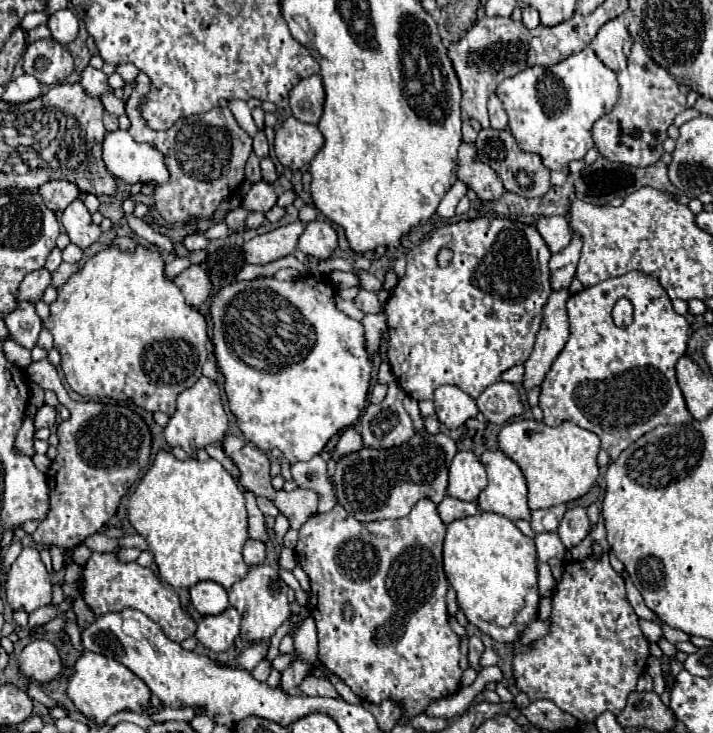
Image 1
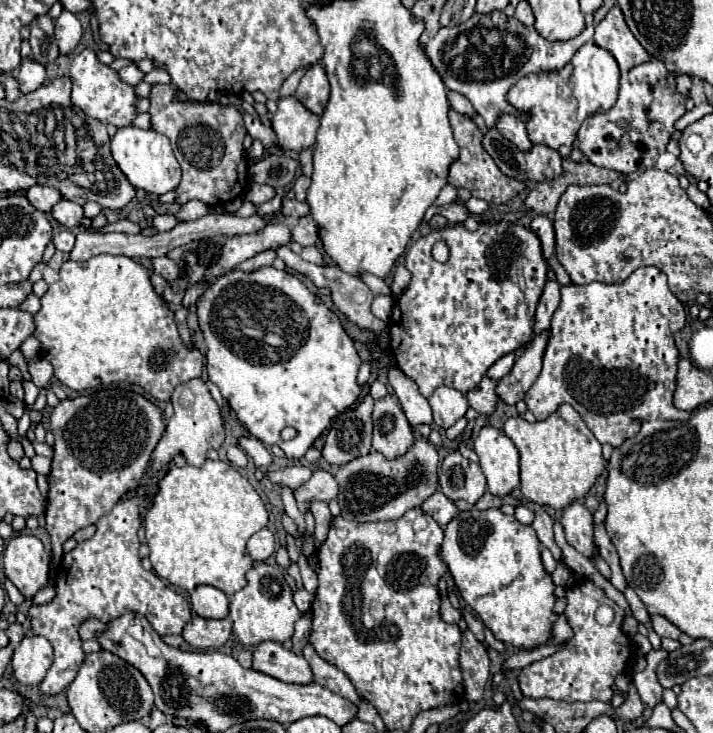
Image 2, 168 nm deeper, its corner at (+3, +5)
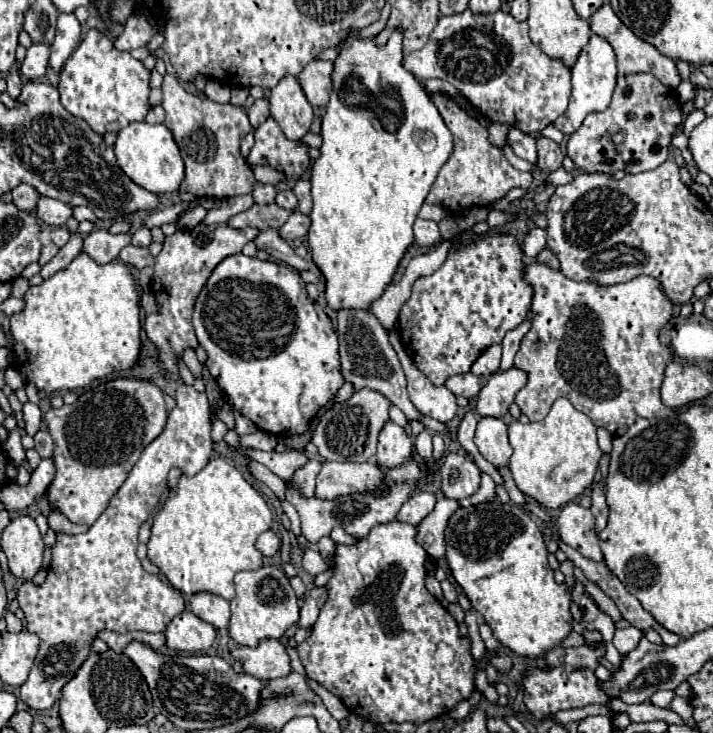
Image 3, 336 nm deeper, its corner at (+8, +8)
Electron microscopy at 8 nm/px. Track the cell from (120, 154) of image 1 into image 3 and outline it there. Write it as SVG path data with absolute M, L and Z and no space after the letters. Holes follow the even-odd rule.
M130 123L118 133L116 145L114 145L116 161L120 169L140 187L148 189L150 193L170 193L178 191L180 181L184 179L184 163L180 157L180 151L172 139L172 133L160 123L160 125L148 125L148 123Z

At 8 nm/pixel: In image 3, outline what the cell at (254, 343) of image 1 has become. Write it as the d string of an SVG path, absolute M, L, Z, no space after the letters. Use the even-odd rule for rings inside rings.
M230 255L210 275L194 305L194 331L206 349L206 367L226 393L228 403L254 425L272 435L298 437L310 429L316 413L344 385L340 373L338 335L324 309L306 293L300 273L274 261Z

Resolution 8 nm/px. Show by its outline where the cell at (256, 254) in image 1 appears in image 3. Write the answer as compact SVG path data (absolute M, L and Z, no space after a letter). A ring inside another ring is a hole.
M222 223L222 225L218 225L216 235L208 247L198 247L190 239L190 233L182 231L182 229L164 239L164 249L156 257L154 281L152 281L152 291L156 295L156 303L158 303L158 315L148 315L144 329L146 329L148 339L152 339L158 345L160 363L170 379L178 377L178 367L174 361L176 355L180 357L188 345L192 349L196 349L196 345L198 345L194 329L192 329L192 309L194 309L194 301L196 301L198 293L202 291L202 287L208 281L214 267L220 261L224 261L226 257L238 255L248 241L256 239L256 233L260 233L260 231L252 229L252 227L238 231L238 229L230 229L226 223Z

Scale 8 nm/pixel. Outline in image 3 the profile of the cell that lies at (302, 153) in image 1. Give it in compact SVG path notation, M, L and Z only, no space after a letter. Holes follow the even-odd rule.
M286 75L272 89L270 115L276 119L276 123L282 127L282 133L290 141L300 141L308 133L314 113L296 77Z

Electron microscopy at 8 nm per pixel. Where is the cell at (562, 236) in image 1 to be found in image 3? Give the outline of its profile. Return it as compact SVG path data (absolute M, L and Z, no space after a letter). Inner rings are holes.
M532 227L532 229L526 233L524 241L522 241L524 255L530 257L530 259L534 259L544 247L546 247L546 231L540 229L540 227Z

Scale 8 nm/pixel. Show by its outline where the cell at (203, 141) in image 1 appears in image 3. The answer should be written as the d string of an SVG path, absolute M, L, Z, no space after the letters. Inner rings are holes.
M166 75L162 83L162 107L166 111L164 125L170 129L186 165L186 177L180 183L180 191L212 199L224 199L252 191L256 179L246 159L240 155L240 139L246 133L252 133L252 125L248 123L248 115L242 107L194 97L186 93L172 75Z

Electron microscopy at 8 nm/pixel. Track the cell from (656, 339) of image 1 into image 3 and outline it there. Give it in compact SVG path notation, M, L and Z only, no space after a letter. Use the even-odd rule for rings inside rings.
M530 263L526 267L526 281L534 289L530 309L532 329L522 339L514 367L520 367L528 373L528 383L516 393L514 403L530 421L542 421L560 395L570 399L572 405L588 415L596 427L604 427L614 437L624 435L636 417L652 419L668 417L672 413L672 409L668 409L660 399L664 369L672 359L672 351L660 343L658 333L672 319L674 305L662 291L660 281L640 275L620 285L598 285L588 281L572 281L562 275L562 271L554 271L540 263ZM594 325L598 325L600 333L596 345Z

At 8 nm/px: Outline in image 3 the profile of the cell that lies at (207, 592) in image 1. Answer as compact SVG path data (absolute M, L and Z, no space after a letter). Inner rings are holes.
M196 593L190 599L190 611L202 621L214 625L216 629L224 629L230 619L230 605L224 597L214 593Z

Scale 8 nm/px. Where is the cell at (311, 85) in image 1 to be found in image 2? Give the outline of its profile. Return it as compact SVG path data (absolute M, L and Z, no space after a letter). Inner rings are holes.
M313 64L307 70L307 74L299 82L295 98L301 100L301 104L305 104L305 108L309 108L313 114L323 114L329 102L329 82L325 76L325 68L321 64Z

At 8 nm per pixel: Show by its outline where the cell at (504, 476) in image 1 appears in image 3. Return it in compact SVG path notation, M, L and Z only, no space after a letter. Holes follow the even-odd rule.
M482 417L476 427L474 443L480 449L482 457L486 461L490 461L496 469L508 467L512 447L508 443L504 421L500 421L496 417Z

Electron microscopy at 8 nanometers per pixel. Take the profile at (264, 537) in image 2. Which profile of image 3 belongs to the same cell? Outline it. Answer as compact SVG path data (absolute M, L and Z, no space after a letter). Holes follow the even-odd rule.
M264 531L258 539L256 539L256 549L260 549L260 553L264 557L272 557L276 551L278 551L278 545L280 545L280 539L276 533L272 531Z

